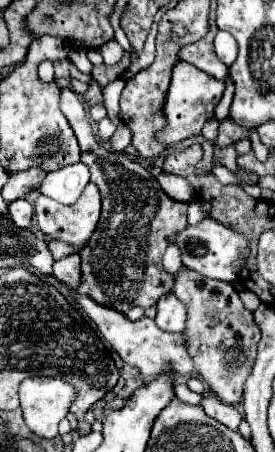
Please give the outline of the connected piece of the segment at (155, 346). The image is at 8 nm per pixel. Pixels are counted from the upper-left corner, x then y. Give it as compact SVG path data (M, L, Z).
M71 292L71 294L77 298L79 306L89 314L89 318L95 322L95 326L105 336L105 340L119 352L121 360L125 364L131 364L131 366L139 368L143 378L157 376L167 366L179 376L185 376L185 374L195 374L197 376L197 370L195 370L193 360L191 360L191 356L187 352L187 342L185 342L183 334L163 332L163 330L157 328L157 324L151 318L145 318L145 316L141 320L137 320L137 322L129 322L121 312L111 310L107 306L101 306L101 304L93 302L89 296L81 296L77 292Z

